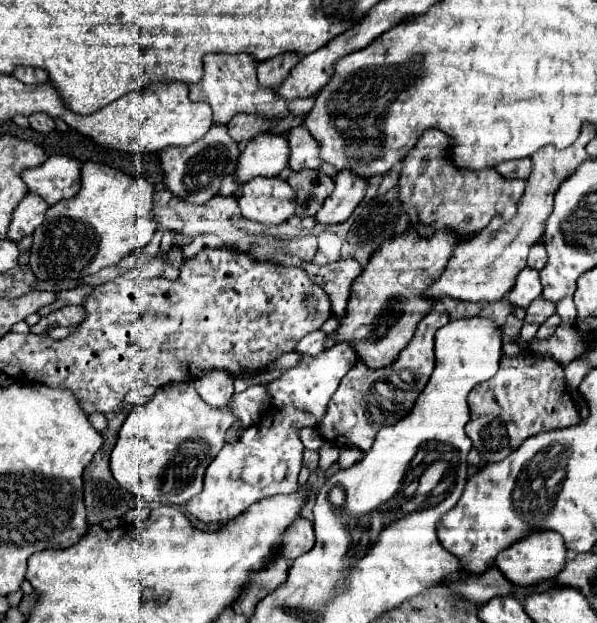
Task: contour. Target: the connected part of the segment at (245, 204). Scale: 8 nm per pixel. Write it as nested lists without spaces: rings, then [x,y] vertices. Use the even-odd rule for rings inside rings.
[[[255,177],[237,199],[243,217],[263,225],[279,225],[295,215],[295,193],[281,177]]]

